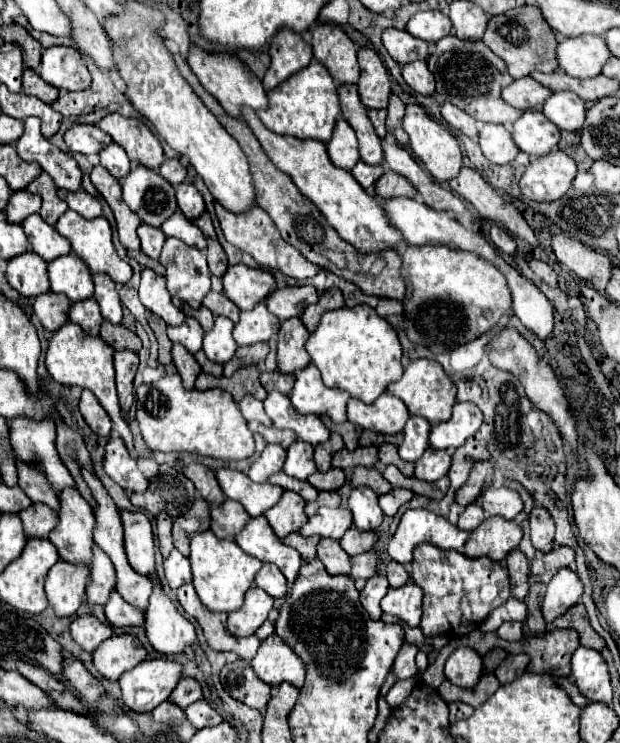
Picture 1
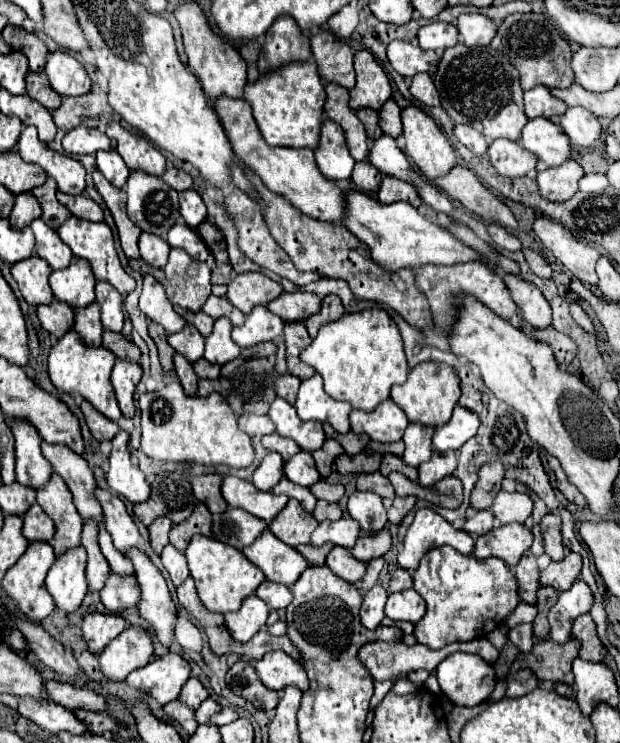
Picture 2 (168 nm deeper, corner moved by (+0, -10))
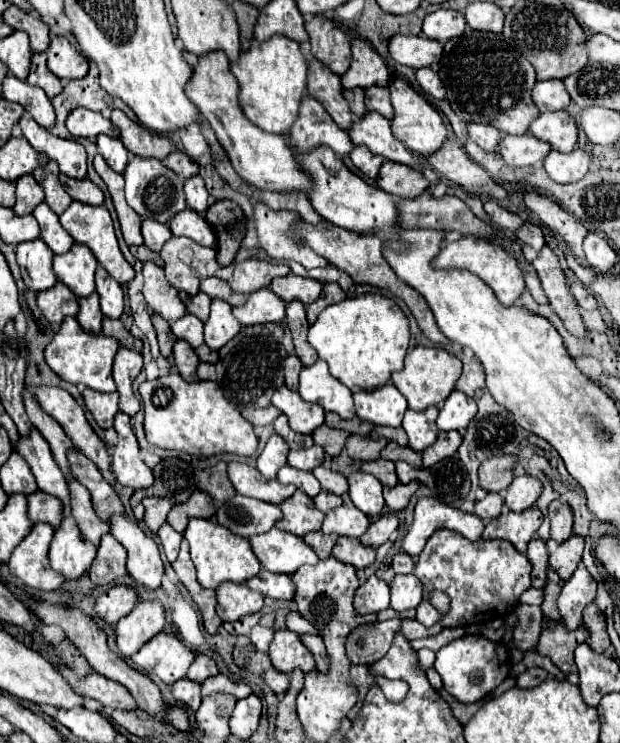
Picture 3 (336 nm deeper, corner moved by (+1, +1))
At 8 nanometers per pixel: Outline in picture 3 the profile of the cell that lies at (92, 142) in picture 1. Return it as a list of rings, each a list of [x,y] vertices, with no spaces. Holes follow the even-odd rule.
[[[75,109],[67,117],[67,129],[73,137],[97,137],[101,133],[117,137],[113,123],[101,117],[101,113],[95,113],[89,109]]]

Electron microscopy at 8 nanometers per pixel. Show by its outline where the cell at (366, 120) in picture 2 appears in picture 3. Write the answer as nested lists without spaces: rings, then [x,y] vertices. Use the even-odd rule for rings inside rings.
[[[353,89],[353,91],[345,91],[343,95],[345,95],[345,99],[349,101],[349,107],[351,107],[353,115],[355,115],[357,119],[361,119],[361,117],[367,113],[365,103],[363,103],[363,99],[365,99],[365,91],[363,91],[363,89]]]

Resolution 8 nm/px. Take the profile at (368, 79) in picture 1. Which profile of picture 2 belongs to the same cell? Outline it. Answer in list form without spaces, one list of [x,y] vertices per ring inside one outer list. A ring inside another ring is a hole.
[[[360,50],[354,54],[354,70],[356,86],[350,90],[350,108],[380,110],[392,94],[392,86],[386,72],[378,66],[378,62],[368,50]]]

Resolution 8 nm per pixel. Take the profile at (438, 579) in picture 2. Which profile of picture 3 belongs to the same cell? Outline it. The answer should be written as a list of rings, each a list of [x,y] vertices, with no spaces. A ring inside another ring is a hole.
[[[447,529],[435,531],[429,537],[413,573],[423,581],[423,601],[417,607],[417,621],[425,627],[467,627],[507,617],[515,611],[521,593],[531,587],[531,563],[523,553],[517,553],[509,541],[479,539],[477,543],[471,543],[459,533],[451,533]],[[433,591],[449,595],[451,605],[447,613],[441,613],[431,605],[429,597]]]

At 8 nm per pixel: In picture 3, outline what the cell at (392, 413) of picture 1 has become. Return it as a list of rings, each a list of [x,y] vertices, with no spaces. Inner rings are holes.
[[[391,383],[375,391],[359,391],[353,395],[355,411],[361,421],[385,427],[401,427],[407,399]]]

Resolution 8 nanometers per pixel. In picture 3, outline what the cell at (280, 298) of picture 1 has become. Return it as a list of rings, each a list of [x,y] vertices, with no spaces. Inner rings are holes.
[[[287,275],[281,279],[273,279],[271,283],[271,291],[275,295],[279,295],[285,303],[289,301],[301,301],[305,305],[317,301],[317,297],[321,295],[323,285],[315,279],[307,279],[307,277],[297,277],[297,275]]]

